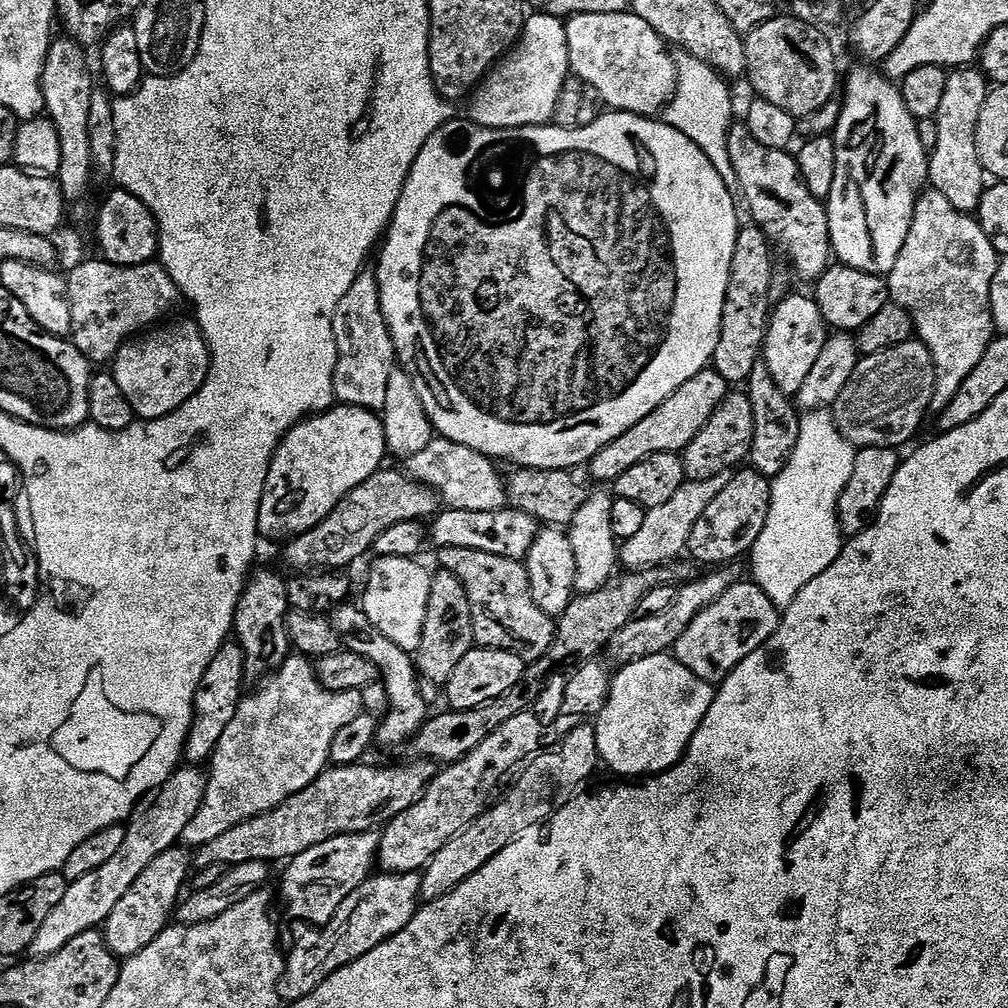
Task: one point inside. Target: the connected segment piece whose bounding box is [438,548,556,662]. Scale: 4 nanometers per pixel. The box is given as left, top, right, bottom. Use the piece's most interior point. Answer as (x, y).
(506, 616)

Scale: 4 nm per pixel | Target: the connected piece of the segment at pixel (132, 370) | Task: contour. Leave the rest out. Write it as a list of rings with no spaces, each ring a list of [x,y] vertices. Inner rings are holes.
[[[188,320],[181,324],[164,322],[145,331],[139,338],[133,338],[120,347],[111,361],[112,377],[118,382],[122,394],[126,394],[126,402],[134,406],[140,420],[169,416],[206,382],[212,354],[199,324]]]

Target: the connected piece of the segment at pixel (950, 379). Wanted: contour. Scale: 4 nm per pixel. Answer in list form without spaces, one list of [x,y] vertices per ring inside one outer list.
[[[925,190],[920,193],[914,206],[914,218],[910,222],[910,234],[906,234],[898,262],[894,262],[894,270],[888,272],[886,279],[889,297],[910,313],[915,335],[934,358],[936,385],[932,395],[933,413],[943,412],[950,398],[958,394],[958,388],[962,386],[962,382],[966,382],[966,378],[970,378],[970,370],[974,370],[974,366],[982,362],[994,338],[990,282],[994,282],[997,263],[996,247],[982,230],[979,219],[973,218],[969,213],[954,210],[954,206],[950,206],[950,202],[946,202],[946,198],[942,198],[938,191]]]

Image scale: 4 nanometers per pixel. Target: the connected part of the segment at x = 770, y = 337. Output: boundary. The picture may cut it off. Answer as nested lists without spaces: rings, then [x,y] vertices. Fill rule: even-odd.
[[[796,295],[785,296],[771,309],[762,353],[762,363],[770,370],[770,378],[778,382],[778,390],[790,397],[795,397],[796,392],[802,390],[810,369],[814,367],[814,362],[818,362],[818,354],[822,354],[822,346],[826,346],[830,335],[815,299],[811,295]]]

